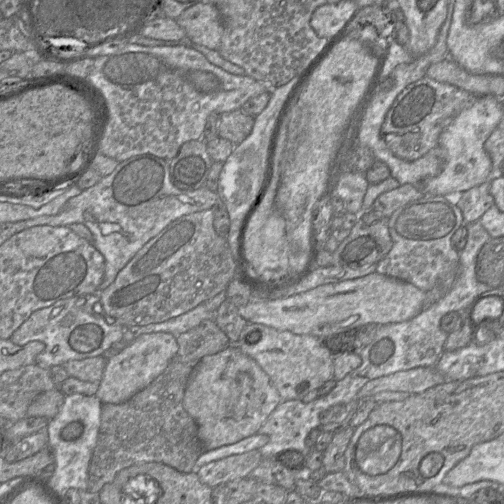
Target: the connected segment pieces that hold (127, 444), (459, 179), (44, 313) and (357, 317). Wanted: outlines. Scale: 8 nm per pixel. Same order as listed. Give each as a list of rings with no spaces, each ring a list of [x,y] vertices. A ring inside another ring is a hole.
[[[211,319],[204,320],[198,326],[178,335],[176,340],[178,344],[177,354],[173,357],[167,368],[148,386],[123,403],[102,404],[98,440],[87,472],[88,492],[99,493],[105,484],[111,483],[114,480],[119,471],[138,463],[163,463],[183,473],[196,470],[196,460],[204,450],[198,438],[197,424],[183,407],[185,388],[199,361],[204,356],[213,355],[224,350],[230,345],[230,342],[226,334]]]
[[[477,96],[476,101],[463,109],[441,132],[438,145],[442,153],[440,173],[421,183],[421,190],[427,195],[446,196],[464,192],[484,183],[490,176],[492,162],[484,144],[503,117],[503,98]]]
[[[99,293],[78,295],[58,300],[51,306],[34,311],[21,326],[15,330],[10,340],[19,346],[31,341],[44,343],[45,349],[37,355],[35,364],[50,369],[70,360],[107,355],[114,343],[124,337],[125,328],[113,322],[100,302]]]
[[[374,272],[352,280],[320,285],[285,298],[249,301],[238,307],[238,313],[248,323],[324,338],[369,323],[384,325],[408,321],[421,313],[424,300],[425,292],[413,284]]]

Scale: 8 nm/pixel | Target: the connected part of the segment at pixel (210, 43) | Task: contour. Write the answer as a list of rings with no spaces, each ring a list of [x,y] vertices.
[[[199,2],[189,7],[176,22],[184,29],[189,43],[218,50],[224,27],[218,9],[210,2]]]

